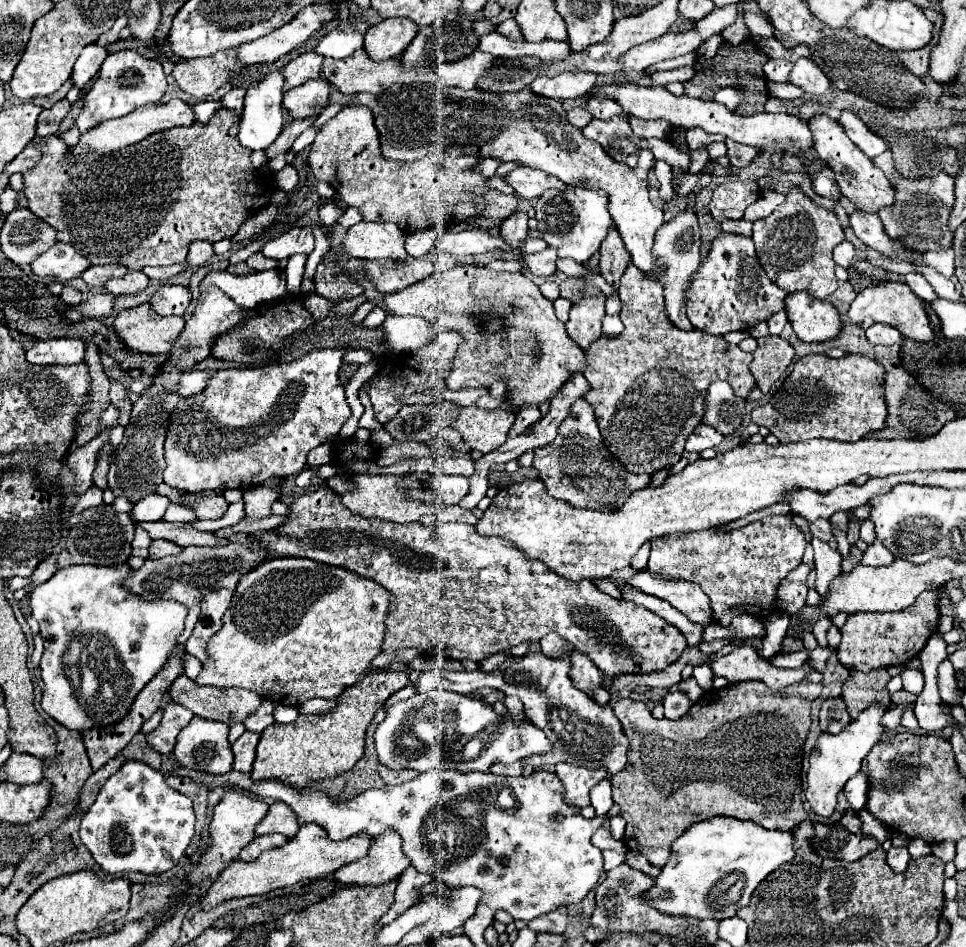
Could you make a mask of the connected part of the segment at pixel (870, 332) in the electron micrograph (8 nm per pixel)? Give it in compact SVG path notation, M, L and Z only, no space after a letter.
M872 324L866 330L866 338L870 340L870 344L882 344L882 346L892 346L892 344L904 342L904 336L896 328L884 326L884 324Z

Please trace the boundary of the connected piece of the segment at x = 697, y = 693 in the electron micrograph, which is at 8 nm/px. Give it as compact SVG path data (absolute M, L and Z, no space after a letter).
M686 680L686 682L680 682L680 690L686 692L694 702L698 702L698 698L702 696L702 688L696 684L696 680Z

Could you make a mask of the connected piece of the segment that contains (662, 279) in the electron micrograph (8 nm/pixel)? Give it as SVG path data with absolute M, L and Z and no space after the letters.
M684 210L666 224L660 226L660 230L654 236L654 246L652 246L654 262L662 266L658 272L648 272L648 278L654 282L660 282L664 286L664 312L668 320L680 330L694 330L694 326L686 318L686 308L684 308L684 290L694 274L694 270L700 266L700 230L698 230L698 218L692 210Z

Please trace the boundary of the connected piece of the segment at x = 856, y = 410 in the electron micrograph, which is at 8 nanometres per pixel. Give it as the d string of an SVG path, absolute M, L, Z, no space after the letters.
M808 354L794 364L792 374L772 398L752 410L752 422L766 426L782 444L810 438L856 442L866 432L884 428L886 404L882 382L884 368L862 354L846 354L838 360L824 354Z

